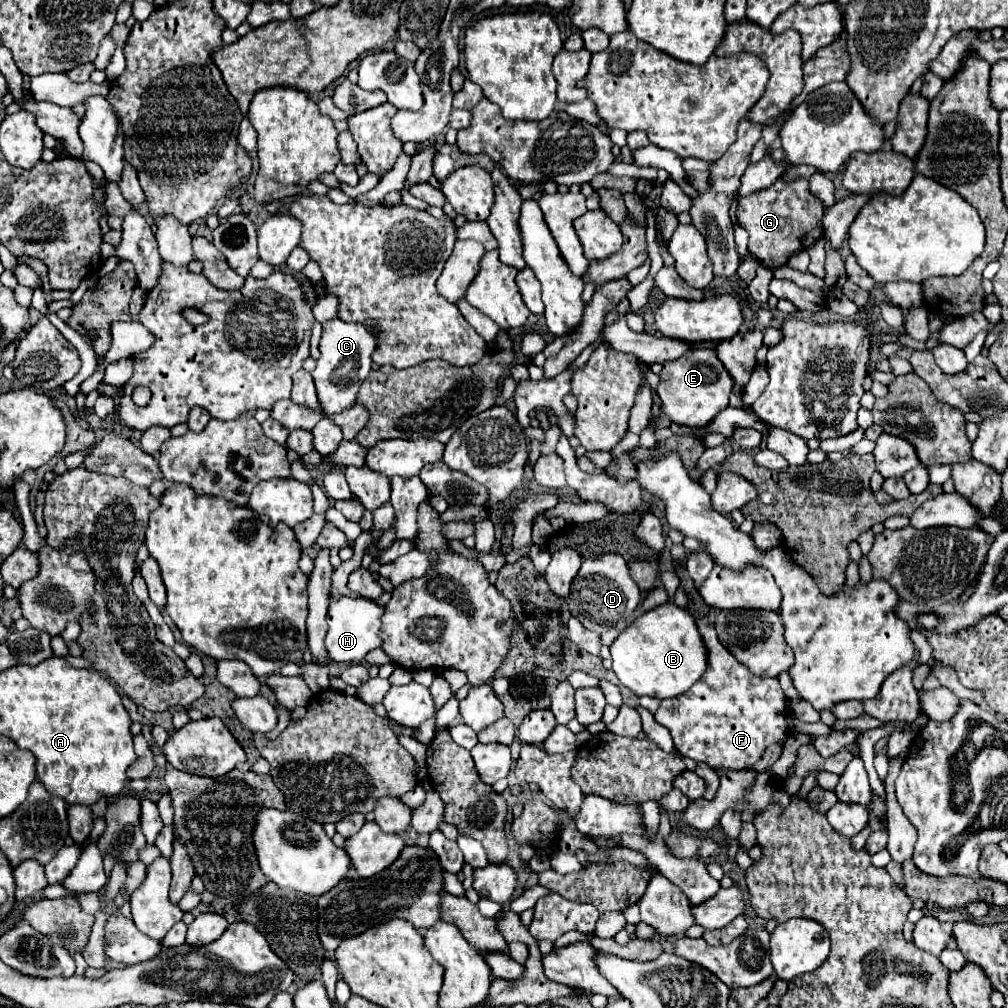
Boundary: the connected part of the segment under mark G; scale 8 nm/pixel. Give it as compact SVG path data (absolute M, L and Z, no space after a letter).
M777 178L769 188L737 198L737 220L749 232L749 252L769 270L787 264L791 254L807 250L823 236L823 206L809 192L807 178Z

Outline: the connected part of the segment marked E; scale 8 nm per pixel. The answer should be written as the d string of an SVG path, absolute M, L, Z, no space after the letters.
M697 348L675 362L665 362L659 378L661 382L659 382L657 394L663 402L661 408L675 424L707 426L729 404L733 380L723 368L721 360L717 360L717 354L713 348Z

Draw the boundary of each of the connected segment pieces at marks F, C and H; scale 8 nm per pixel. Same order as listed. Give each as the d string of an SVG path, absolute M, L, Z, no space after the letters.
M699 618L697 626L701 630L703 642L709 650L709 664L705 674L681 696L677 698L667 698L661 700L659 710L655 712L655 720L665 726L675 742L675 748L683 754L689 756L697 762L705 762L711 768L733 768L733 770L747 770L751 768L765 752L767 746L771 744L781 744L789 736L787 728L787 718L789 718L789 708L783 690L779 688L777 678L765 678L765 676L755 676L725 646L719 642L715 628L709 624L709 618Z
M339 318L329 320L323 324L323 336L319 342L321 356L317 358L317 366L311 372L317 388L317 398L325 416L339 414L355 406L355 398L359 392L361 382L367 378L371 370L371 354L377 346L377 338L371 330L357 322L343 322Z
M343 596L331 602L327 612L329 630L325 636L325 648L329 658L333 662L361 662L369 650L379 648L381 646L381 638L379 638L381 616L383 616L383 608L377 606L373 600Z

